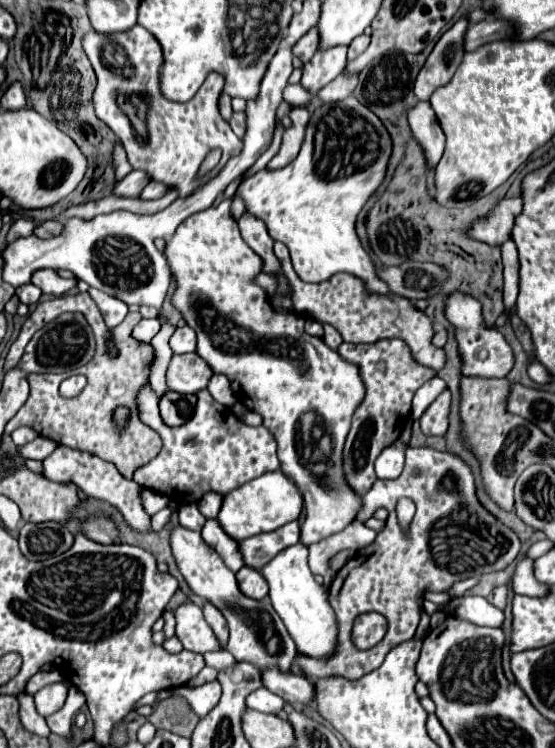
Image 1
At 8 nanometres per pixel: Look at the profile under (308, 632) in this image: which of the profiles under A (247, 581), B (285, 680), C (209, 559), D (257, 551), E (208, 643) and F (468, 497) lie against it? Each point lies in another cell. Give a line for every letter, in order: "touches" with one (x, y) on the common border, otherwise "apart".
A: touches (266, 581)
B: apart
C: touches (283, 623)
D: touches (278, 552)
E: apart
F: touches (336, 629)

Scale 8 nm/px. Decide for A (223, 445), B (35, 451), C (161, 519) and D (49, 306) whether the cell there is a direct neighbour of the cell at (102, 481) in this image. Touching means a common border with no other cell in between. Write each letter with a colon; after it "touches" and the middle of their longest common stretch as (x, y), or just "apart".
A: touches (138, 484)
B: touches (51, 453)
C: touches (151, 525)
D: touches (98, 457)

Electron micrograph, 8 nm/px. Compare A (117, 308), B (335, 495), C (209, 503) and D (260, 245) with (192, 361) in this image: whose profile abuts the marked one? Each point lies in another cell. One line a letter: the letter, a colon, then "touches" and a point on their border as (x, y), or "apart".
A: apart
B: touches (205, 361)
C: apart
D: apart

